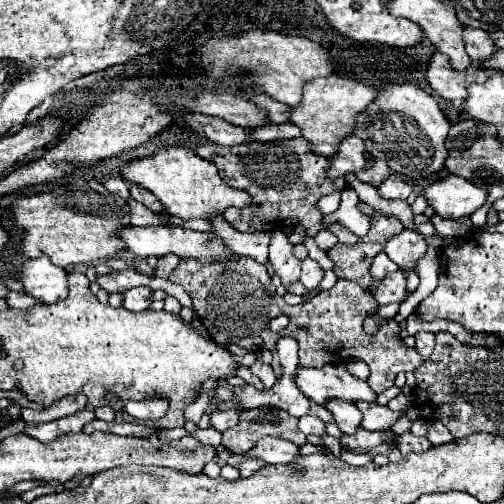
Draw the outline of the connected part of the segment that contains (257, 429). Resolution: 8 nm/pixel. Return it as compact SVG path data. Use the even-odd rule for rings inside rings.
M260 406L256 410L240 412L238 426L222 434L222 444L232 454L246 454L264 436L284 438L298 446L306 444L306 436L298 430L298 420L286 410L276 410L274 406Z

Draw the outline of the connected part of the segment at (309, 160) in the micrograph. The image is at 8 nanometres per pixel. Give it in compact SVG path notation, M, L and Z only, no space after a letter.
M292 138L292 140L278 140L270 144L262 142L252 142L252 144L238 144L238 146L220 146L220 144L206 144L198 146L196 154L212 160L220 176L230 182L236 188L246 190L252 194L254 204L242 208L242 210L226 210L226 220L238 230L238 232L260 232L260 230L282 230L292 228L292 226L304 226L308 236L316 236L320 230L332 232L342 244L356 244L360 242L356 234L352 234L346 226L334 222L334 224L324 224L322 222L322 212L318 210L316 202L332 194L336 190L346 188L344 178L334 178L330 180L326 170L328 170L328 158L312 154L308 142L304 138Z

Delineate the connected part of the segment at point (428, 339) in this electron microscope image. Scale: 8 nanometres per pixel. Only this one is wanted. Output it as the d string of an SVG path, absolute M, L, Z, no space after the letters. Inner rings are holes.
M418 332L416 336L416 350L422 358L430 358L432 350L434 350L434 334L432 332Z

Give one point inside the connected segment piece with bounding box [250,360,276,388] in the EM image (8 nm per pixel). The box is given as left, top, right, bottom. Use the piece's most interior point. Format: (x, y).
(264, 371)

